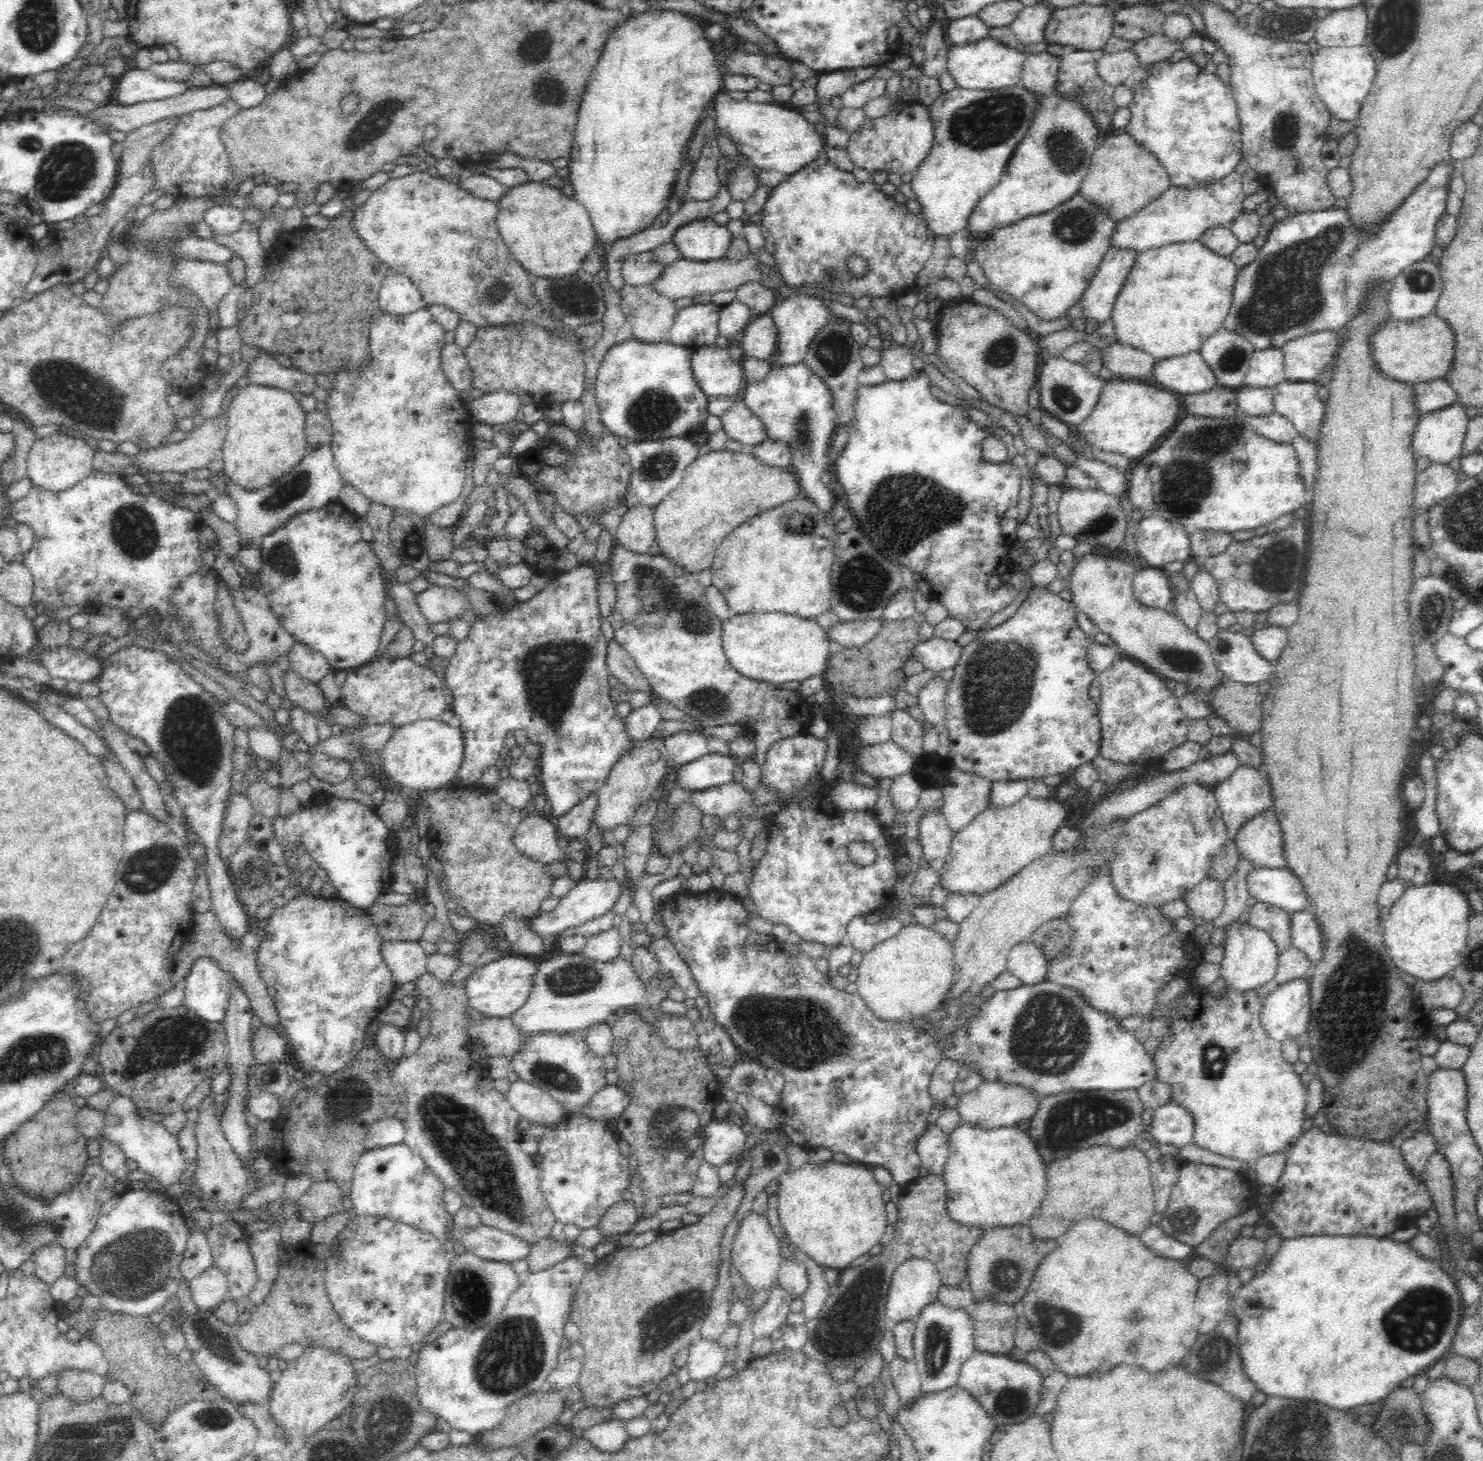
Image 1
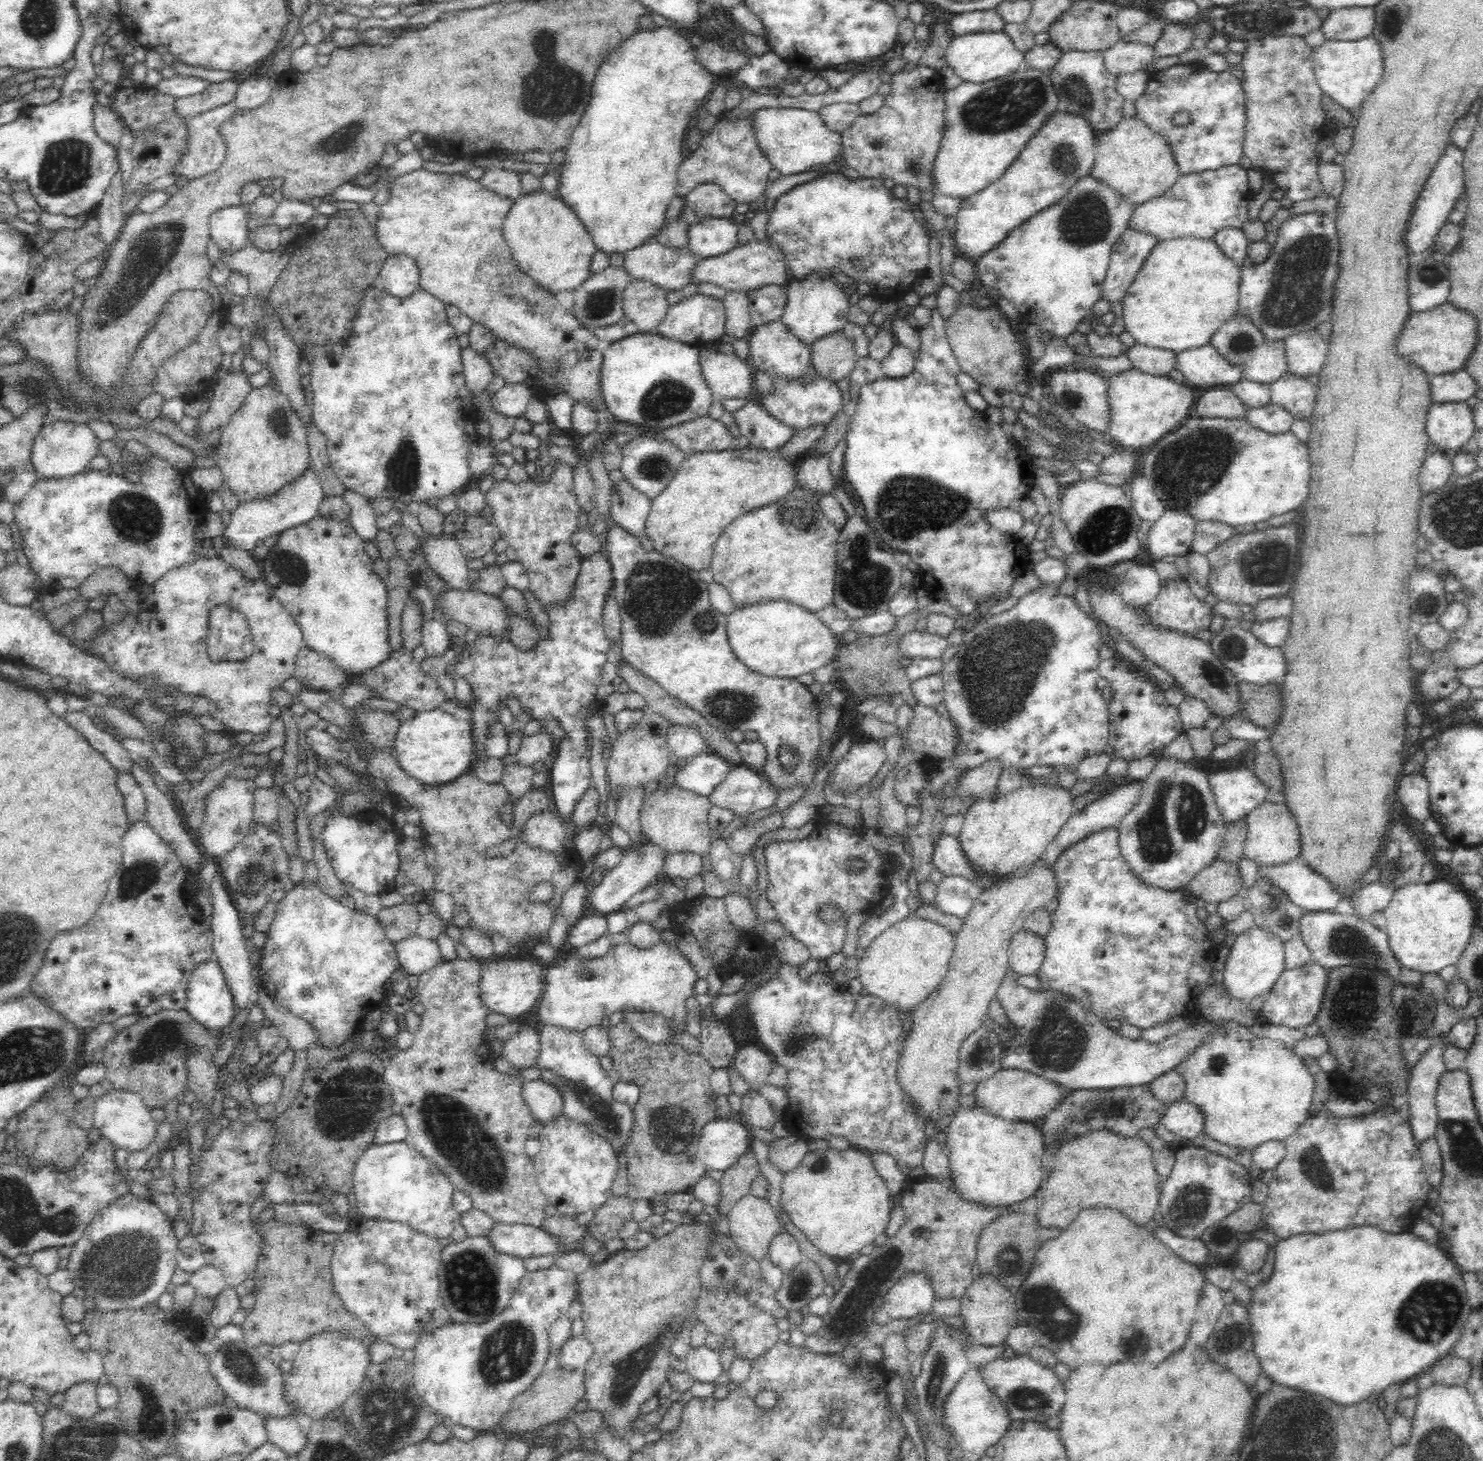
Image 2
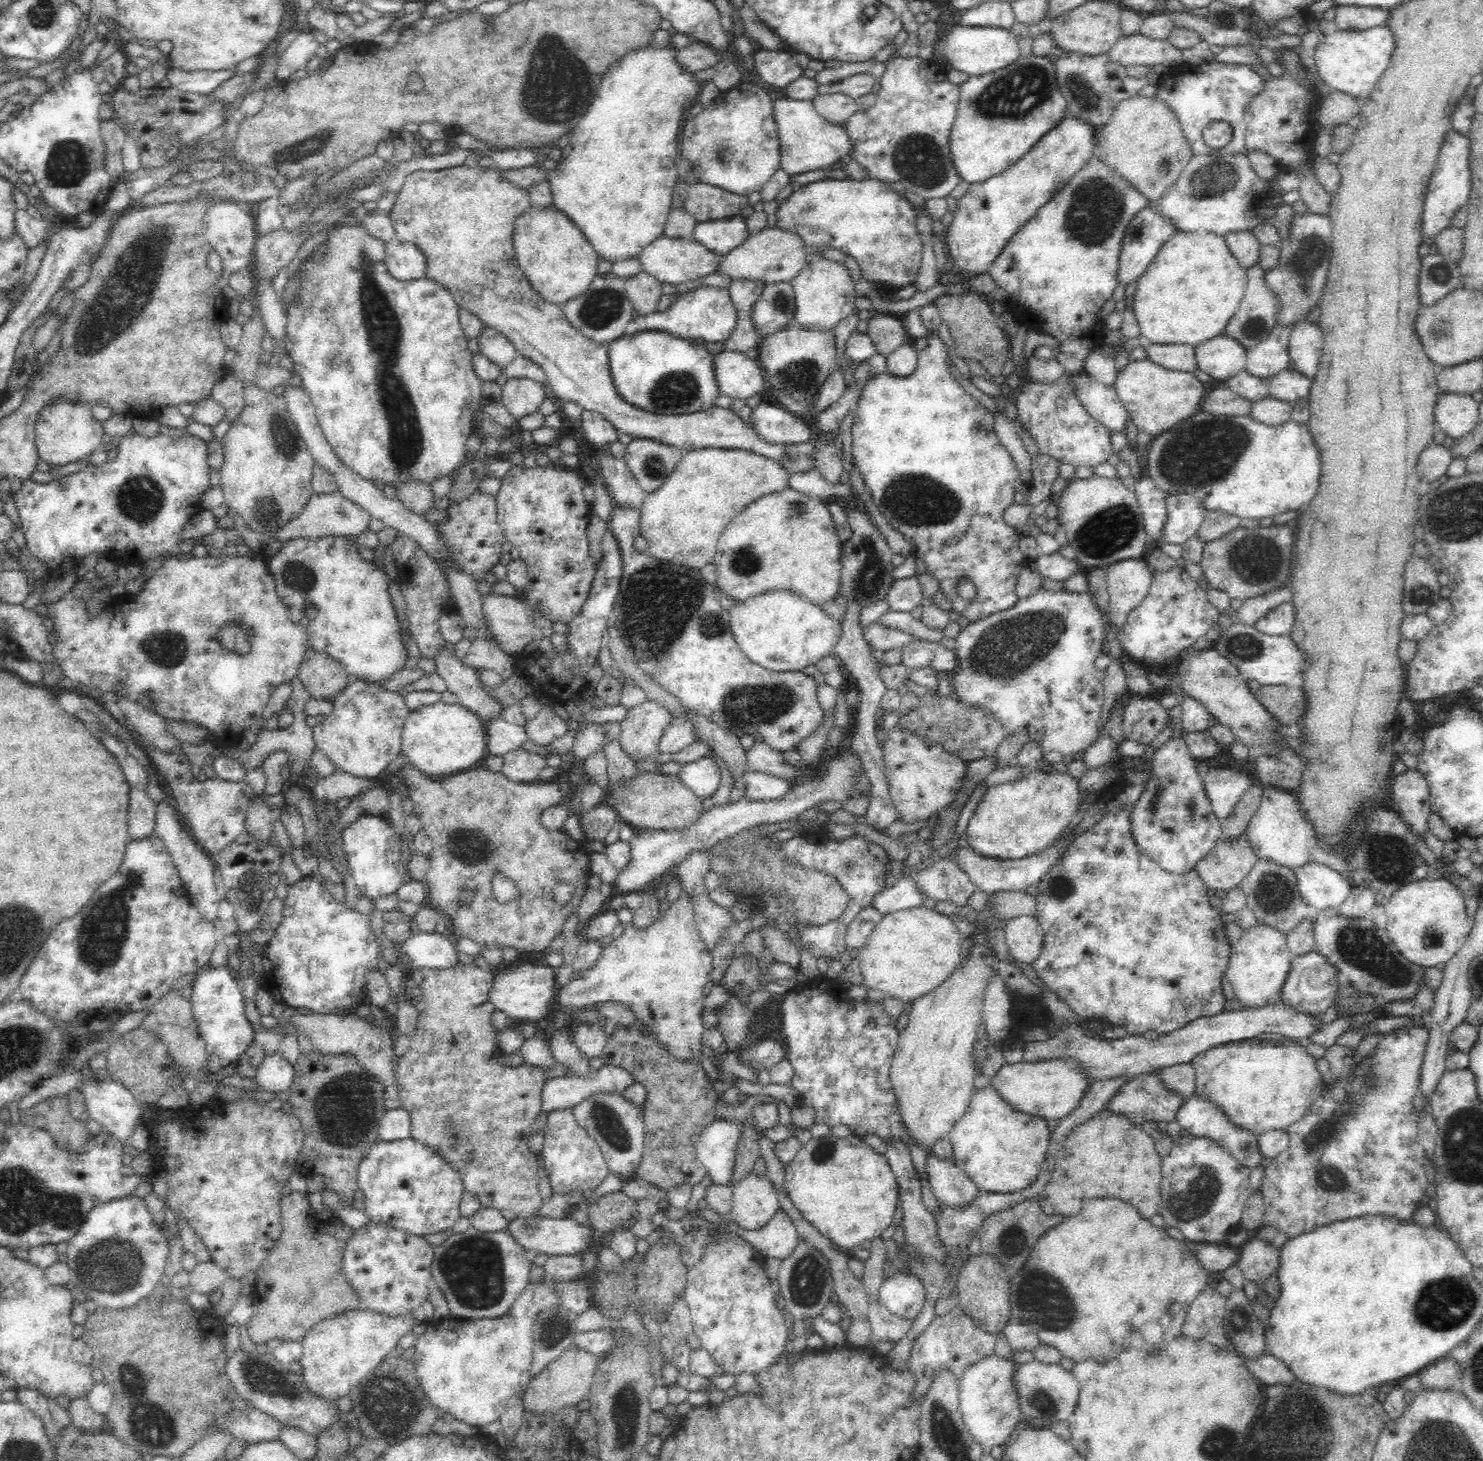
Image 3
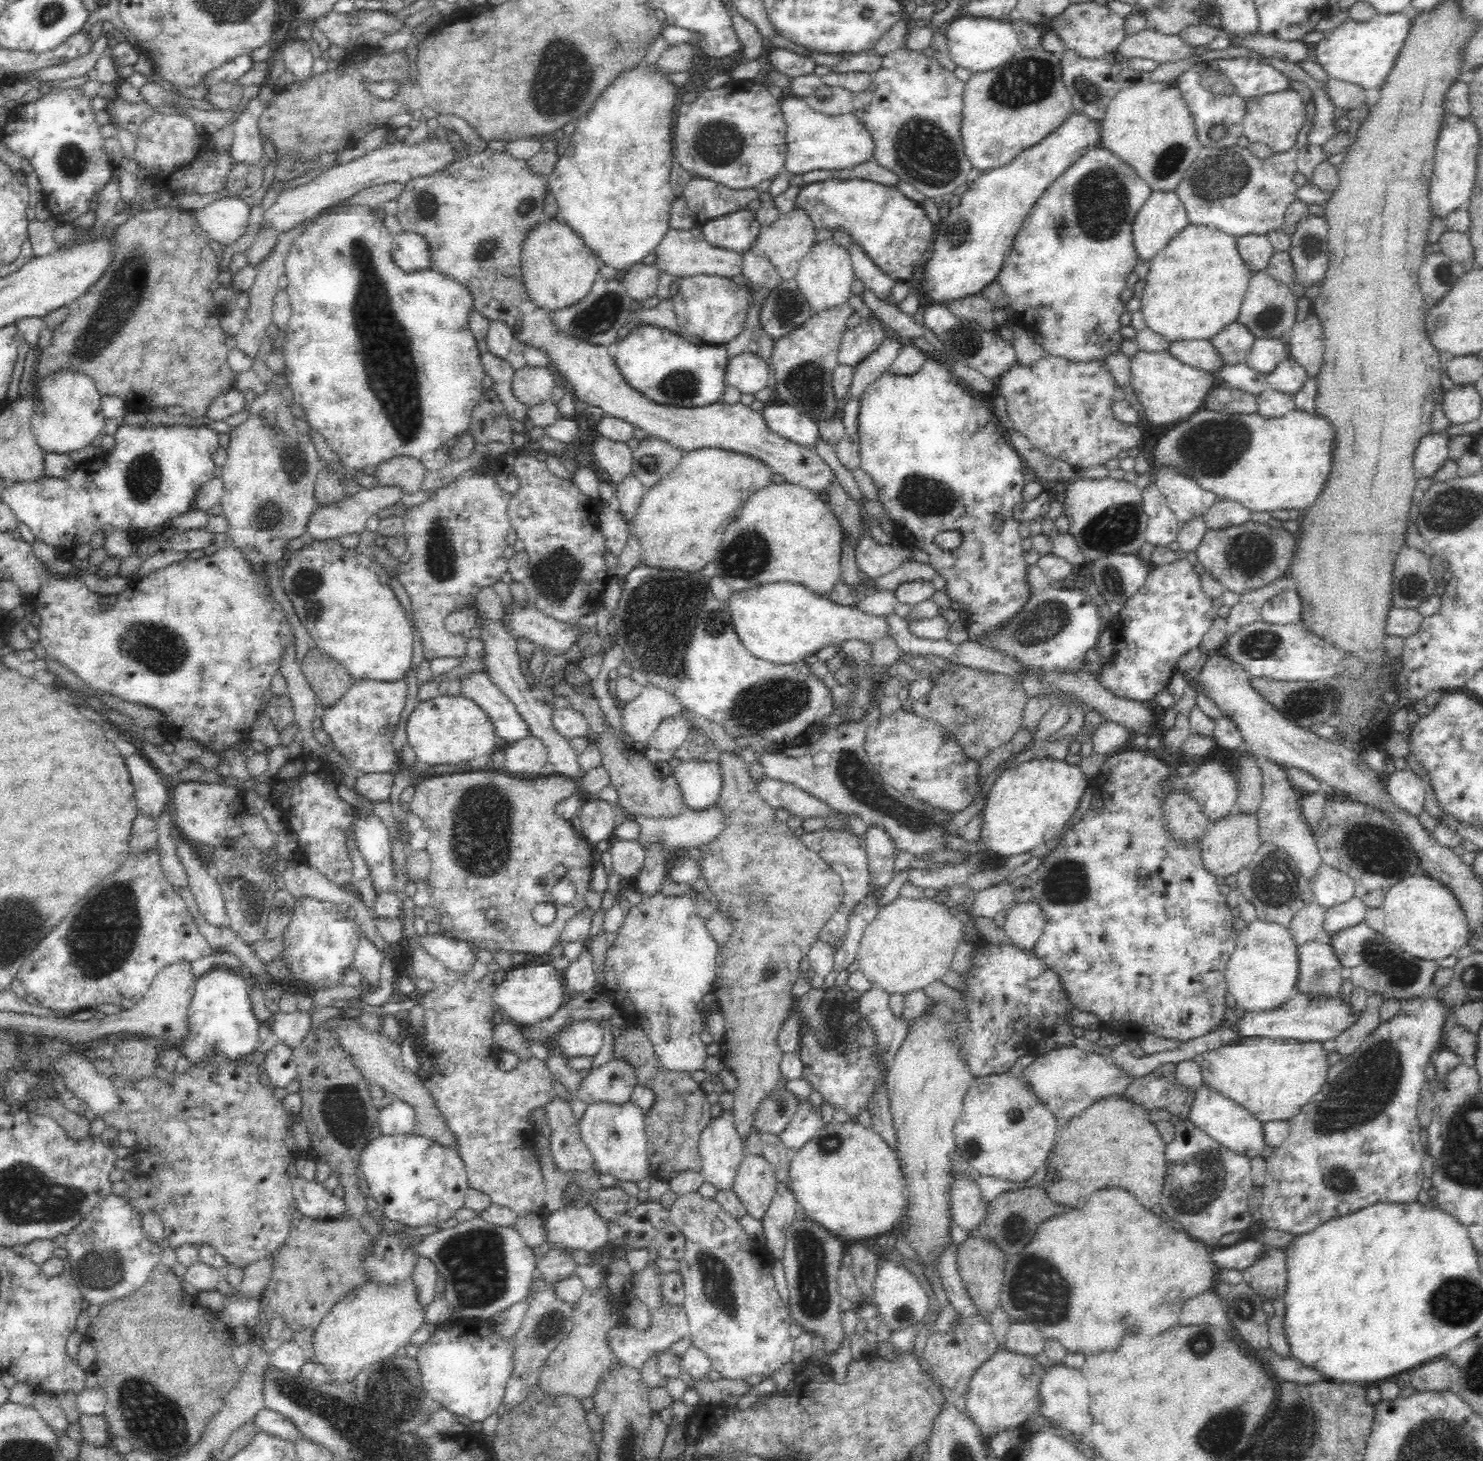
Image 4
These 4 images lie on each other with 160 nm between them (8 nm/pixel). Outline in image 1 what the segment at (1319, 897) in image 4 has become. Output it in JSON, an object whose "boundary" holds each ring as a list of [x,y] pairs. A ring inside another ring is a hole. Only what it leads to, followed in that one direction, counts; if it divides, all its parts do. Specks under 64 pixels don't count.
{"boundary":[[[1254,866],[1249,870],[1246,884],[1250,896],[1278,905],[1290,913],[1309,910],[1312,907],[1310,893],[1290,867]]]}

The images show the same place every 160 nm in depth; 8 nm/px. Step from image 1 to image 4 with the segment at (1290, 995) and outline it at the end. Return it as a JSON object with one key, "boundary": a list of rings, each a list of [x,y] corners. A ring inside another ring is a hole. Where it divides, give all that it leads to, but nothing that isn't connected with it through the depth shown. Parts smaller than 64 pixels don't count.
{"boundary":[[[1309,940],[1298,948],[1300,976],[1297,991],[1312,995],[1338,995],[1344,979],[1344,967],[1332,944]]]}

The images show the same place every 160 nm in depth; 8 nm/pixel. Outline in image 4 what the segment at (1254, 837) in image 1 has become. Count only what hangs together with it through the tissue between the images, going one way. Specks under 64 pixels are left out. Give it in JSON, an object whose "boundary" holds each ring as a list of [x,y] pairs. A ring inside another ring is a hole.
{"boundary":[[[1262,758],[1261,761],[1264,794],[1257,810],[1258,819],[1260,819],[1261,841],[1268,839],[1276,841],[1296,861],[1296,865],[1300,867],[1302,875],[1312,882],[1323,864],[1323,859],[1310,831],[1310,826],[1302,815],[1299,804],[1299,790],[1294,788],[1290,782],[1290,777],[1288,777],[1284,765],[1279,765],[1270,758]]]}

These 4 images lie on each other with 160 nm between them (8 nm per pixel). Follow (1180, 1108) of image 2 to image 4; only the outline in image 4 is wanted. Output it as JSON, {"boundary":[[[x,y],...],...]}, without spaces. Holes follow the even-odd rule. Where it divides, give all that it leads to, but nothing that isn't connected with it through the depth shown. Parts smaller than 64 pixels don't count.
{"boundary":[[[1200,1086],[1189,1112],[1189,1118],[1201,1130],[1208,1133],[1218,1143],[1228,1149],[1251,1159],[1260,1156],[1266,1146],[1263,1123],[1242,1104],[1234,1101],[1220,1092],[1213,1090],[1210,1086]]]}

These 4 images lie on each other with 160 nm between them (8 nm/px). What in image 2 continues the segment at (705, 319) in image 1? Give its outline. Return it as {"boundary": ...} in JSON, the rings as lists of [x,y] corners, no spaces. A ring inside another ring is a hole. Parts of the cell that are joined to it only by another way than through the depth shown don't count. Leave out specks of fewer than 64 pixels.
{"boundary":[[[697,293],[690,298],[682,297],[676,304],[669,305],[662,320],[655,326],[655,331],[672,340],[702,347],[719,343],[726,336],[726,309],[724,301]]]}

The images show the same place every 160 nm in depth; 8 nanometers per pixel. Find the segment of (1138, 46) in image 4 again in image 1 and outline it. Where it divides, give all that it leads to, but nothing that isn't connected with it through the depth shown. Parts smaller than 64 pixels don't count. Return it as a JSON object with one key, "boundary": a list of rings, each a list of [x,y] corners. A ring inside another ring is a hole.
{"boundary":[[[1118,49],[1114,52],[1100,52],[1097,59],[1097,71],[1106,83],[1114,86],[1130,79],[1141,64],[1138,53],[1132,49]]]}

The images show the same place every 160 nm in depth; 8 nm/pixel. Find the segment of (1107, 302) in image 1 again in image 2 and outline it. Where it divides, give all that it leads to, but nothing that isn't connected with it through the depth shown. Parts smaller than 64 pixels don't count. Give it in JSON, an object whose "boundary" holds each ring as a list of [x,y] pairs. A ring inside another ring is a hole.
{"boundary":[[[1128,228],[1122,234],[1121,240],[1114,244],[1111,251],[1102,300],[1112,303],[1121,301],[1126,296],[1126,291],[1140,272],[1142,264],[1159,242],[1158,236],[1133,228]]]}

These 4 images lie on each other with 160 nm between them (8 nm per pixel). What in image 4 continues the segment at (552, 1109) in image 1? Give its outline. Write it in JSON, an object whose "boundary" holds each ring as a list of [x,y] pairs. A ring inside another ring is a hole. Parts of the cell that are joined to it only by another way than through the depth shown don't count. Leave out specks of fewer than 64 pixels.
{"boundary":[[[612,1060],[597,1070],[590,1070],[584,1077],[582,1089],[572,1097],[588,1106],[595,1103],[624,1105],[631,1103],[636,1086],[634,1068],[624,1060]]]}

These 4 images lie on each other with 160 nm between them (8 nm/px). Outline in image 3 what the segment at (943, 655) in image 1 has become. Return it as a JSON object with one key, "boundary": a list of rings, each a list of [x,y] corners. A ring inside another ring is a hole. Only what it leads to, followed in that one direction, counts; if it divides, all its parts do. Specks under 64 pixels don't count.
{"boundary":[[[878,621],[868,624],[868,626],[861,626],[861,629],[862,635],[870,647],[880,652],[887,652],[892,649],[902,650],[908,642],[916,640],[906,632],[899,631],[897,628],[890,628],[890,626],[885,626]]]}

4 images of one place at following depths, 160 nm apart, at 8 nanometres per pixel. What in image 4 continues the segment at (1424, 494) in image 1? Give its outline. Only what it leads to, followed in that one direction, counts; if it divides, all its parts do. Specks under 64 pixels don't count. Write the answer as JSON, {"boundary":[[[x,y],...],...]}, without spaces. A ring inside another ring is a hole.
{"boundary":[[[1427,432],[1418,440],[1413,467],[1418,477],[1431,477],[1448,459],[1448,437],[1443,432]]]}

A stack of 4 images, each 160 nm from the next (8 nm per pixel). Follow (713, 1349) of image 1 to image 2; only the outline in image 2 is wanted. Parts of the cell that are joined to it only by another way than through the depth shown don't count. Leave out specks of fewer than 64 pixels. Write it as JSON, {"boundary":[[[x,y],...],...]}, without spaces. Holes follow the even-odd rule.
{"boundary":[[[711,1344],[693,1347],[684,1358],[685,1370],[697,1381],[712,1383],[724,1373],[720,1354]]]}

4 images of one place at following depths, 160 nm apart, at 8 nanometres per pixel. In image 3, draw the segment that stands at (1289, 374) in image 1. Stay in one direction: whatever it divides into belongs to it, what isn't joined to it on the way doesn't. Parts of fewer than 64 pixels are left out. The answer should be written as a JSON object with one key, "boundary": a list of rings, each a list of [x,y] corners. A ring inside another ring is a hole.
{"boundary":[[[1304,320],[1291,330],[1288,352],[1291,367],[1306,377],[1314,377],[1319,370],[1324,341],[1318,323]]]}

